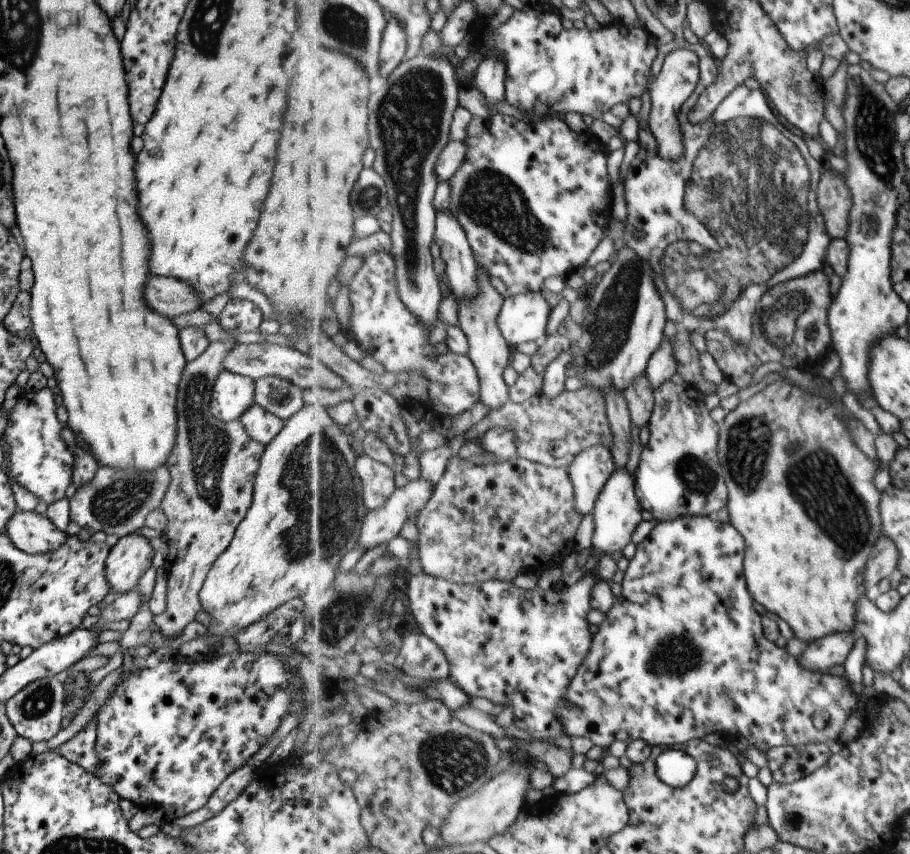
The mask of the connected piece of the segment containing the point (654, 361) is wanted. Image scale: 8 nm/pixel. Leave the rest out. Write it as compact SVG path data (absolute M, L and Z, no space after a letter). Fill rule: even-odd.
M665 338L662 347L651 358L646 375L653 390L659 390L663 384L671 381L673 374L677 373L677 360L675 360L675 350L673 350L674 340L675 338L672 338L669 342Z

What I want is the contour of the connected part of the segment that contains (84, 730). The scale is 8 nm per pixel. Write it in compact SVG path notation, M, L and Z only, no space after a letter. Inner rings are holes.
M96 712L78 732L57 747L57 752L68 762L78 764L94 774L98 769L98 757L94 750L96 739Z

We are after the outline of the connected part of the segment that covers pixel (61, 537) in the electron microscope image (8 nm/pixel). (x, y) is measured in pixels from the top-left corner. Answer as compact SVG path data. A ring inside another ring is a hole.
M16 510L7 521L5 535L15 548L27 554L43 554L59 548L68 535L55 528L51 521L44 515L35 514L33 511Z

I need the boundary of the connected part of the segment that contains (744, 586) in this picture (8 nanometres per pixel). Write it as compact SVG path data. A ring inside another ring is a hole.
M684 517L679 518L673 521L663 521L659 522L649 537L646 540L643 540L641 544L636 546L636 552L634 556L629 560L628 567L624 572L624 579L622 580L622 593L619 597L615 598L613 608L609 610L609 613L606 615L607 618L603 625L599 627L599 630L596 634L594 634L594 644L591 648L590 655L587 656L586 662L579 668L578 675L575 676L574 682L570 686L570 691L567 692L567 698L563 700L563 708L559 708L559 720L563 722L563 728L565 728L565 734L569 735L571 738L577 737L589 737L591 740L594 740L594 743L603 748L605 752L608 751L609 747L615 741L623 741L627 744L629 742L633 742L633 740L644 740L647 744L652 747L656 746L668 746L669 748L675 748L677 745L684 745L685 743L701 740L701 738L705 738L705 736L709 736L709 734L718 733L719 736L742 736L744 737L748 744L752 744L755 748L758 748L761 751L766 751L768 749L784 747L787 745L800 745L807 743L829 743L833 741L839 742L839 738L841 737L843 727L847 722L847 719L850 718L851 715L857 713L859 696L857 696L856 692L853 690L851 683L847 679L847 677L839 677L833 676L828 673L816 673L815 671L806 669L802 666L802 664L798 661L798 657L794 657L789 652L787 652L784 648L779 648L777 644L771 642L765 633L765 628L762 623L762 614L759 614L757 610L755 610L755 599L751 594L750 588L748 587L748 582L746 579L745 572L745 559L746 559L746 537L743 536L742 532L739 532L738 528L735 528L731 524L730 521L725 522L717 522L712 517ZM813 714L828 714L828 723L824 727L823 730L819 730L817 726L815 726L815 720L813 720Z

